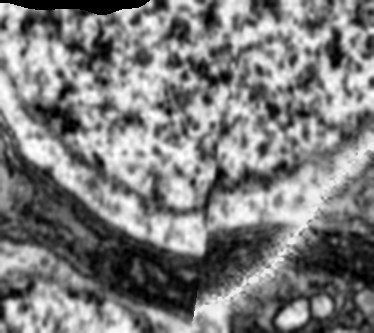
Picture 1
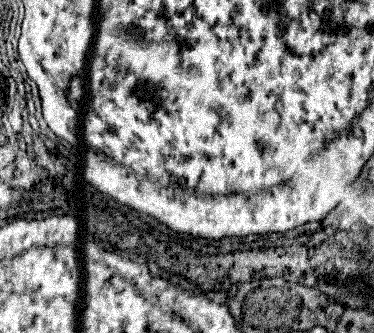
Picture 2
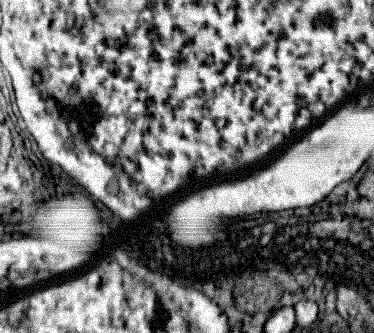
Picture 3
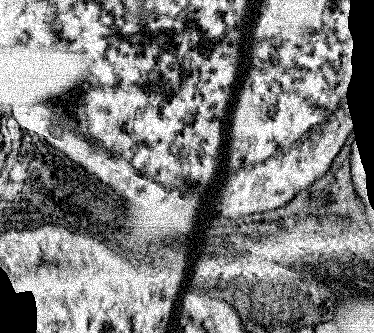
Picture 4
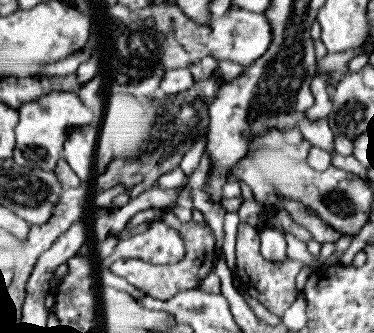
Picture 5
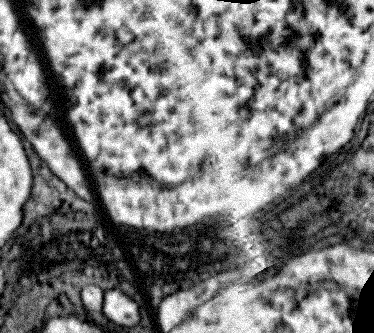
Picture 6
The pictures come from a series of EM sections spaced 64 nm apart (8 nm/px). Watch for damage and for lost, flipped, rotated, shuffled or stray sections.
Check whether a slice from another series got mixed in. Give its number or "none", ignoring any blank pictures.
5

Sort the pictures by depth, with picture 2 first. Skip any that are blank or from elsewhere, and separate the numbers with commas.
2, 4, 3, 1, 6

